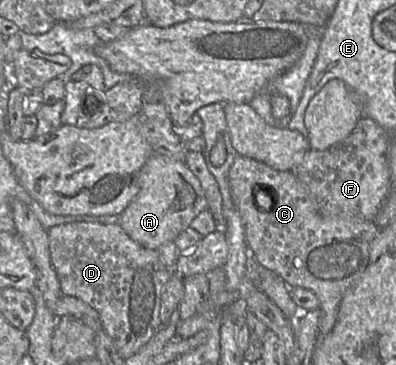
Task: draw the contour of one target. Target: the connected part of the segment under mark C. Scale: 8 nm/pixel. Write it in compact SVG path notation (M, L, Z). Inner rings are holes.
M237 155L228 173L228 184L234 205L241 216L247 247L252 257L280 276L289 287L307 288L316 294L321 310L317 334L317 344L320 343L332 331L345 293L367 268L370 244L380 228L374 221L353 215L320 215L308 191L290 170L275 170L248 157Z

